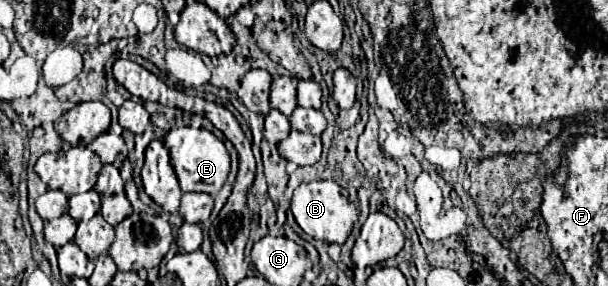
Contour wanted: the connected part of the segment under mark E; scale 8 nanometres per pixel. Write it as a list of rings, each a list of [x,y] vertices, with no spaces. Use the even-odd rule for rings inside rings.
[[[175,127],[165,135],[165,147],[171,153],[171,163],[181,183],[181,191],[203,191],[217,195],[229,175],[229,153],[221,139],[207,129]]]

